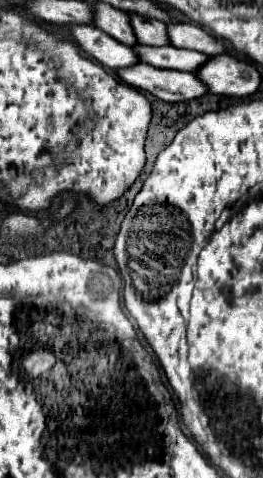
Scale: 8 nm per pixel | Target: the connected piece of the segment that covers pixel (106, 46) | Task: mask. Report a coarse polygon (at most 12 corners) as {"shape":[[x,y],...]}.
{"shape":[[67,25],[103,67],[131,67],[137,55],[93,25]]}

